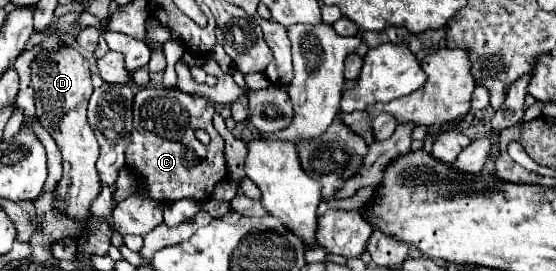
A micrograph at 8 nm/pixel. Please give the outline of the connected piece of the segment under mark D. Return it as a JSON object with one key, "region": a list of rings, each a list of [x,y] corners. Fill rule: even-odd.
{"region":[[[59,43],[59,47],[41,49],[35,55],[35,59],[31,61],[31,73],[37,119],[41,127],[55,139],[57,147],[63,153],[63,177],[55,189],[55,207],[73,219],[85,219],[89,215],[89,203],[97,197],[101,187],[101,181],[95,171],[99,143],[87,121],[87,99],[93,91],[89,63],[73,47]]]}

